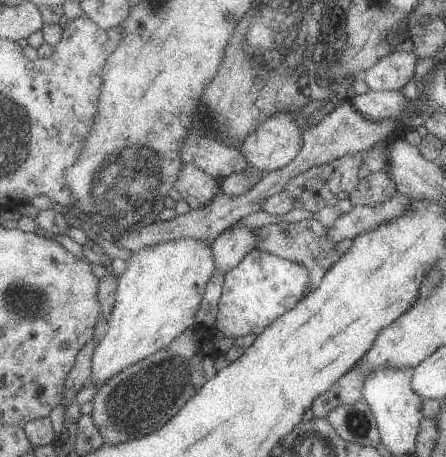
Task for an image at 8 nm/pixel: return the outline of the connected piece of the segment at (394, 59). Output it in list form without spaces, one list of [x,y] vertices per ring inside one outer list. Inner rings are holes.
[[[395,50],[380,58],[371,68],[368,68],[359,79],[371,91],[399,91],[414,75],[413,66],[417,57],[411,52]]]

